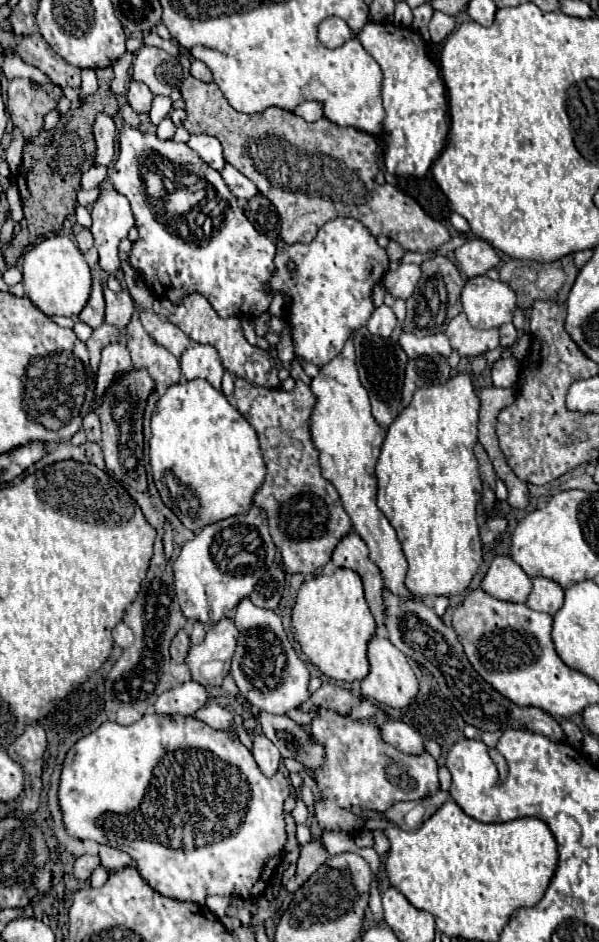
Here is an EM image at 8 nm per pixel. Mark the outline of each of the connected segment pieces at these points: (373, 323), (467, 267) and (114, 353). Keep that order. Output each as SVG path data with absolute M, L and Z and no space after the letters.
M387 305L377 307L373 311L373 315L371 315L371 319L367 321L369 333L377 335L377 337L391 337L395 327L397 327L397 317L395 317L395 313Z
M471 239L455 249L455 259L467 277L485 275L499 265L497 251L483 239Z
M115 341L103 347L101 351L101 363L99 363L99 371L97 371L97 397L101 397L105 393L105 389L111 385L111 381L125 373L131 371L133 363L127 351L125 341Z

